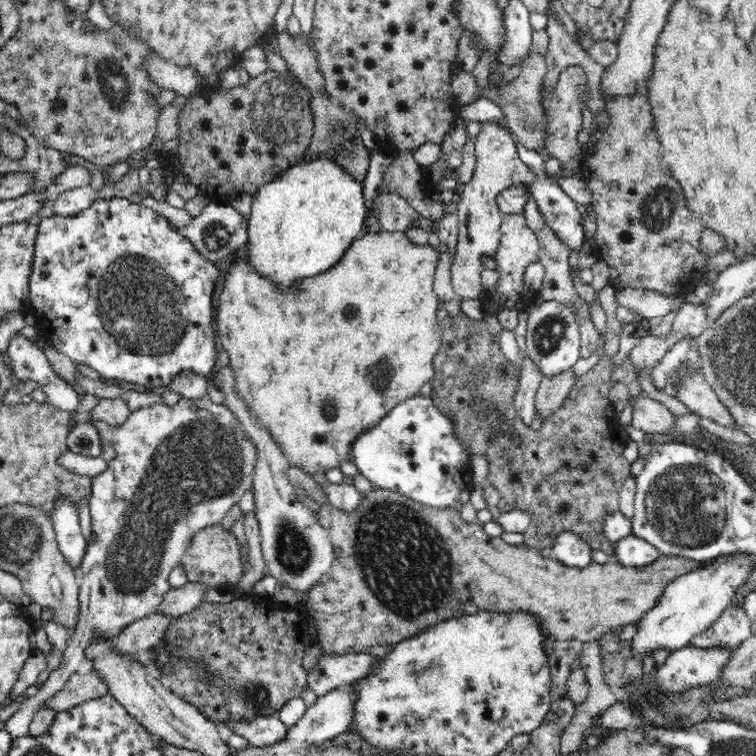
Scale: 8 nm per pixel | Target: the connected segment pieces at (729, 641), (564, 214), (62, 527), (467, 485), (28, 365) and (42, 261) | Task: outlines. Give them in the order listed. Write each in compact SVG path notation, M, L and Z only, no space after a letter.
M729 606L712 626L693 637L690 644L699 649L736 649L752 634L751 622L742 606Z
M517 140L516 145L520 160L525 162L536 173L536 180L530 185L530 194L533 195L535 204L538 206L546 225L555 232L565 246L569 247L571 252L580 249L585 242L585 233L581 224L583 220L582 208L562 191L562 188L554 181L552 176L550 177L546 174L544 165L546 161L545 155L522 146L520 141Z
M67 498L58 500L50 520L53 522L58 550L62 553L63 560L66 560L70 568L80 567L84 560L87 541L82 534L78 510Z
M420 394L397 404L376 425L362 433L352 448L356 468L374 488L392 490L435 509L452 507L464 490L471 491L471 456L468 445L458 439L454 421L440 410L431 397L422 397Z
M18 332L10 340L7 355L16 381L34 380L41 385L47 402L66 412L76 411L79 402L77 390L52 369L37 341L32 342Z
M113 197L109 200L97 198L92 206L82 210L74 217L60 217L52 215L40 219L38 226L37 245L34 250L32 278L30 278L30 292L28 310L35 318L35 324L48 344L58 353L70 357L77 364L86 364L96 370L101 377L125 380L129 384L140 384L144 388L169 386L169 382L183 370L192 371L202 376L212 374L216 366L216 342L214 342L214 328L212 328L212 292L220 278L215 264L198 253L198 250L184 237L174 230L158 212L142 204L132 204L126 198Z

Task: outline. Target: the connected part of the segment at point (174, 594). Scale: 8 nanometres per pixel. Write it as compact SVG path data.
M187 581L184 585L171 588L164 594L164 600L160 602L157 612L176 618L188 614L201 605L206 590L210 589L204 583Z

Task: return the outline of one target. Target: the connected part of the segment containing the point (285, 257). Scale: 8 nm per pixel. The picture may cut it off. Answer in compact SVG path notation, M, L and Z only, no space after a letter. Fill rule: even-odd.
M321 156L318 160L304 158L301 165L278 175L276 180L261 186L254 195L252 211L247 220L250 266L254 273L266 281L276 282L282 292L290 290L294 280L310 280L336 266L350 244L364 234L363 228L367 226L368 211L363 185L354 181L354 177L347 176L334 161Z

